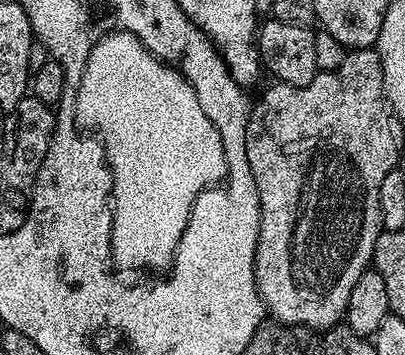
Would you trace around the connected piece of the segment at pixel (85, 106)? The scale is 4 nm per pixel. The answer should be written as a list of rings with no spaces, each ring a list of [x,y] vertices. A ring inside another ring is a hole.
[[[114,29],[104,39],[96,38],[91,44],[91,52],[87,58],[87,64],[83,67],[83,76],[79,82],[79,89],[75,92],[75,117],[80,128],[88,127],[88,132],[94,133],[102,143],[107,153],[107,166],[111,173],[111,193],[113,206],[111,208],[111,258],[114,266],[132,267],[139,271],[142,267],[148,267],[151,273],[159,273],[162,269],[170,268],[175,259],[175,250],[181,241],[181,233],[185,233],[185,225],[189,221],[189,213],[193,201],[208,189],[222,184],[227,178],[227,162],[225,161],[225,149],[221,145],[221,135],[205,117],[205,109],[201,109],[201,101],[197,101],[197,93],[187,84],[187,79],[174,66],[168,65],[150,51],[136,35],[122,29]]]

